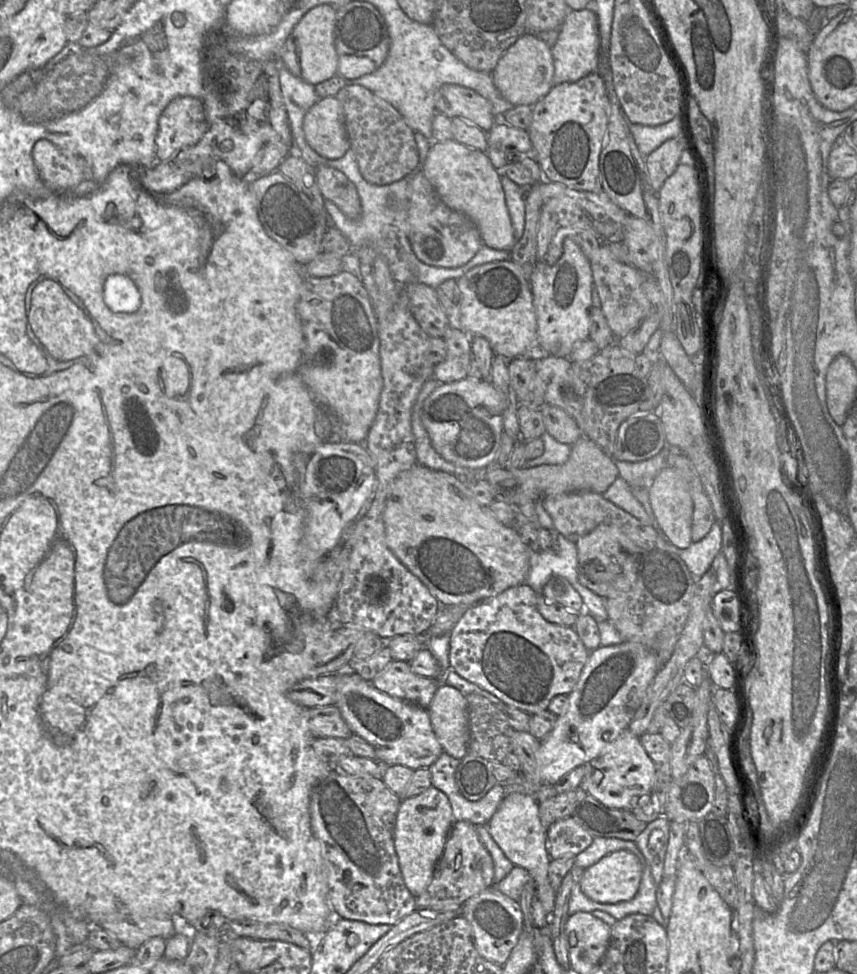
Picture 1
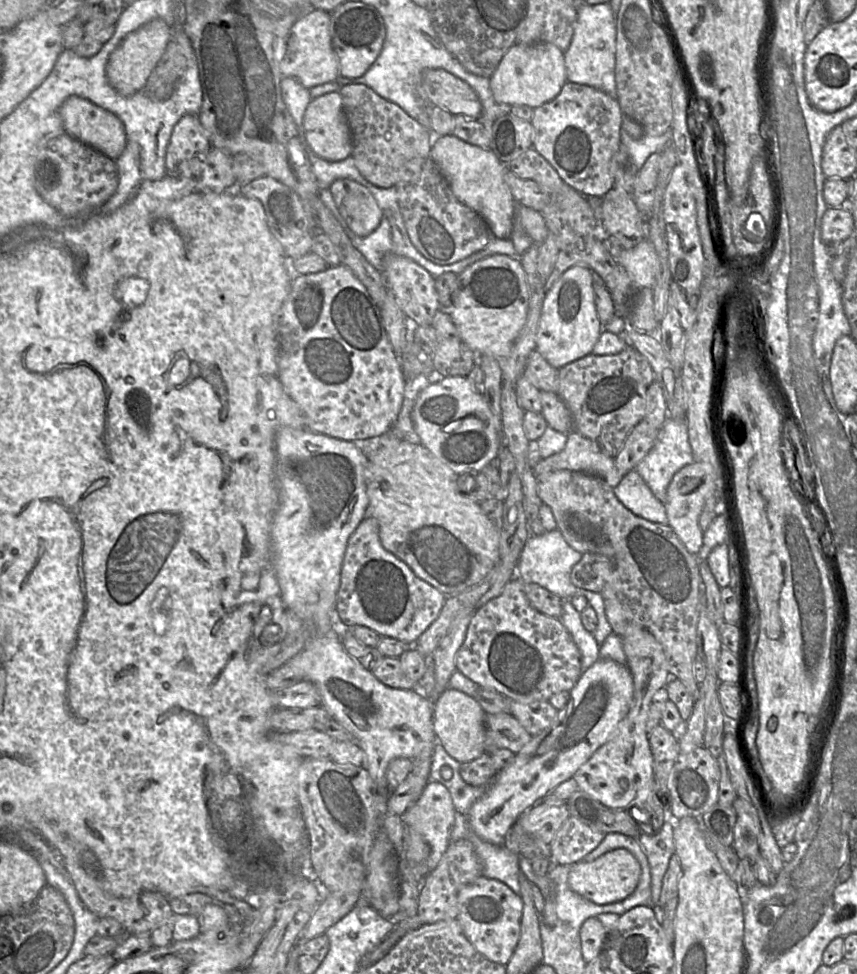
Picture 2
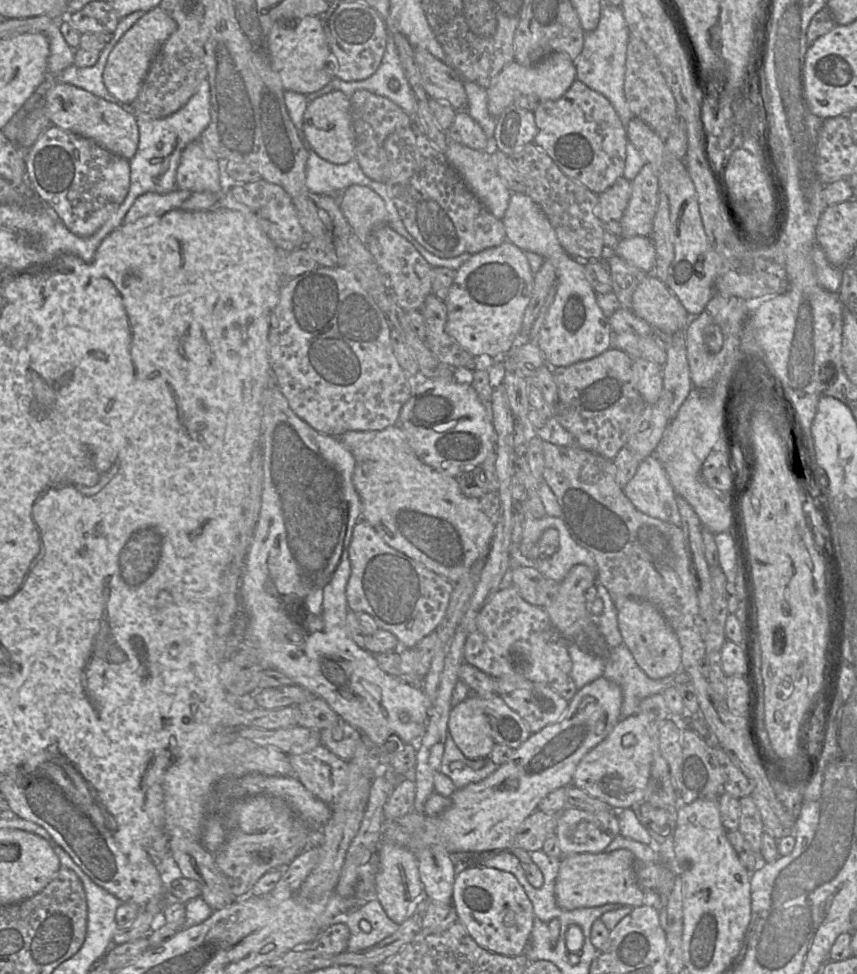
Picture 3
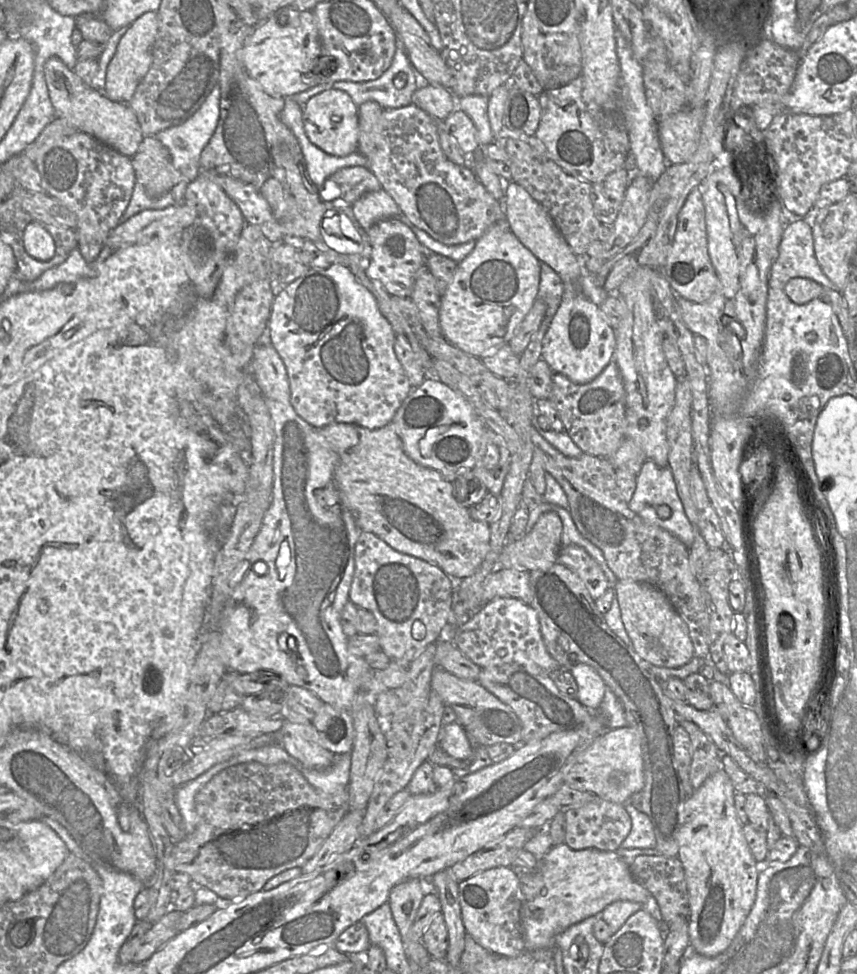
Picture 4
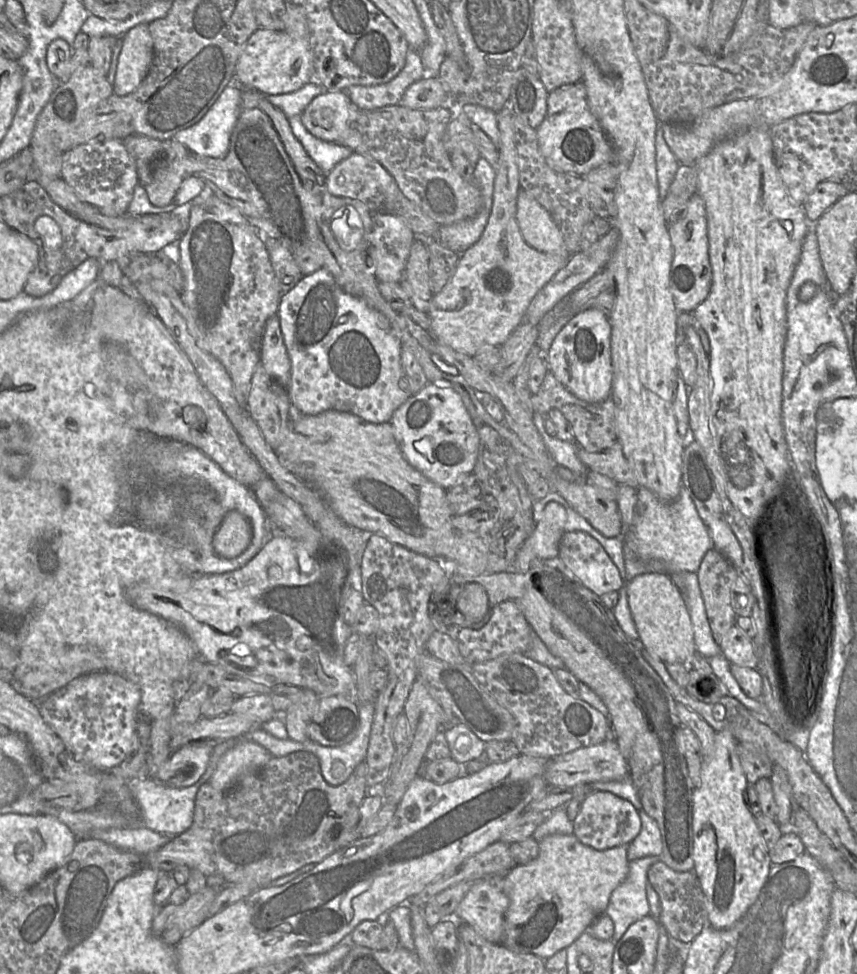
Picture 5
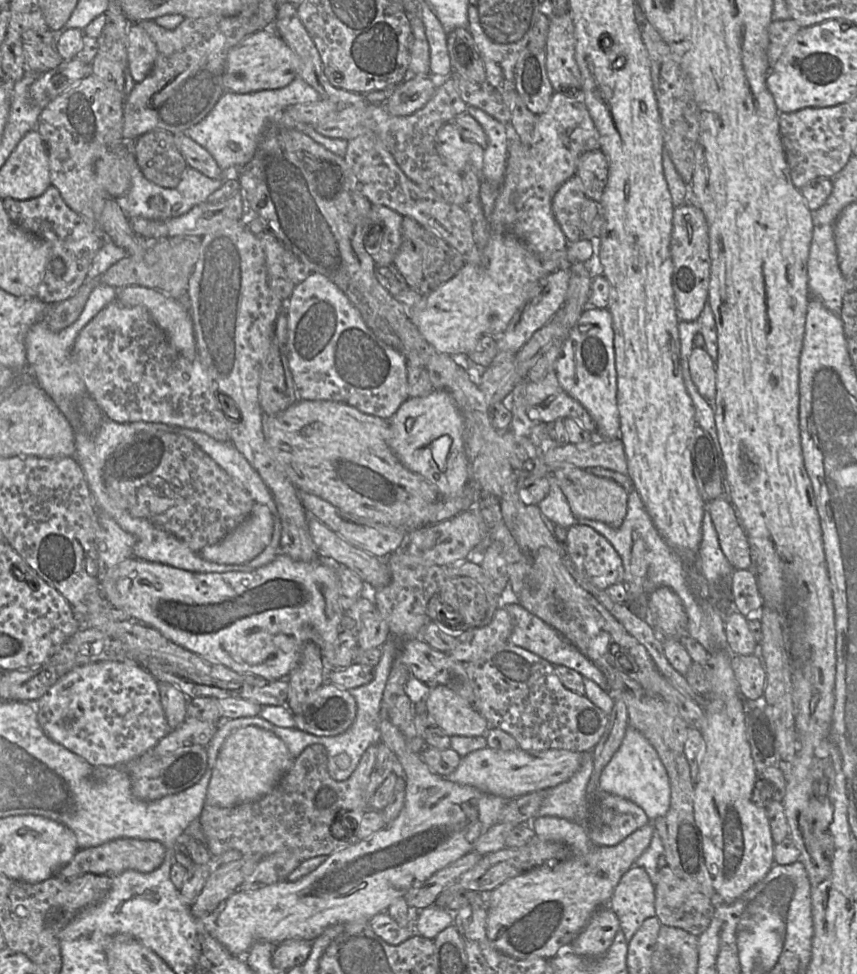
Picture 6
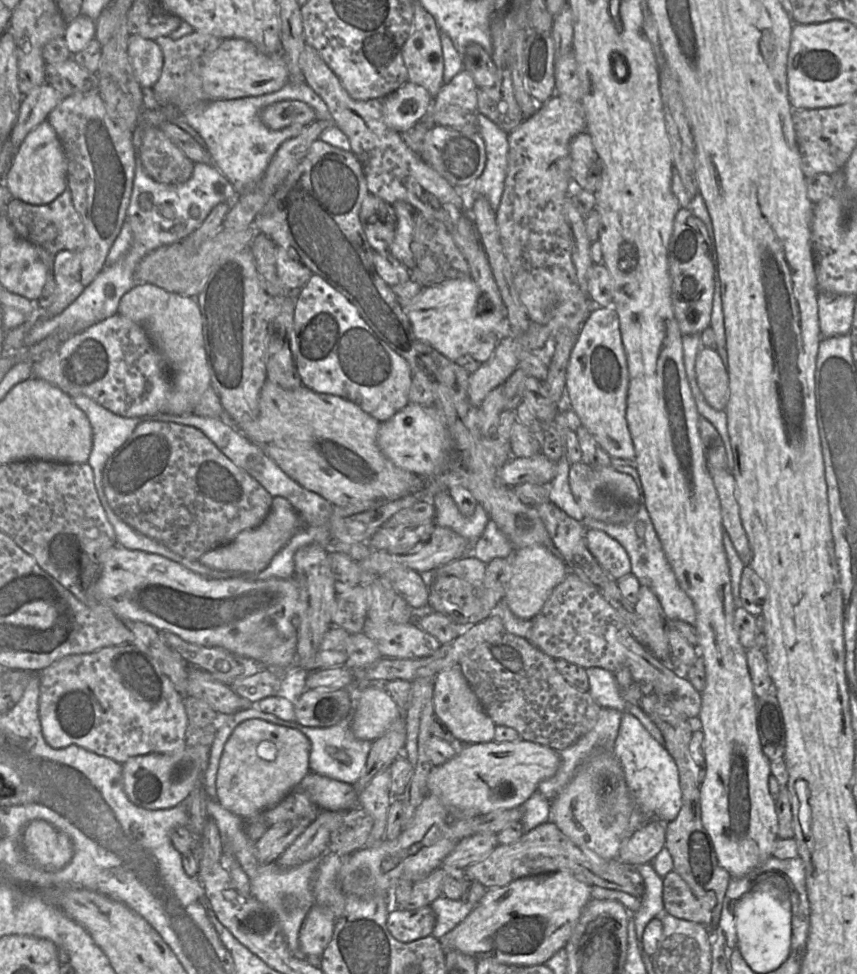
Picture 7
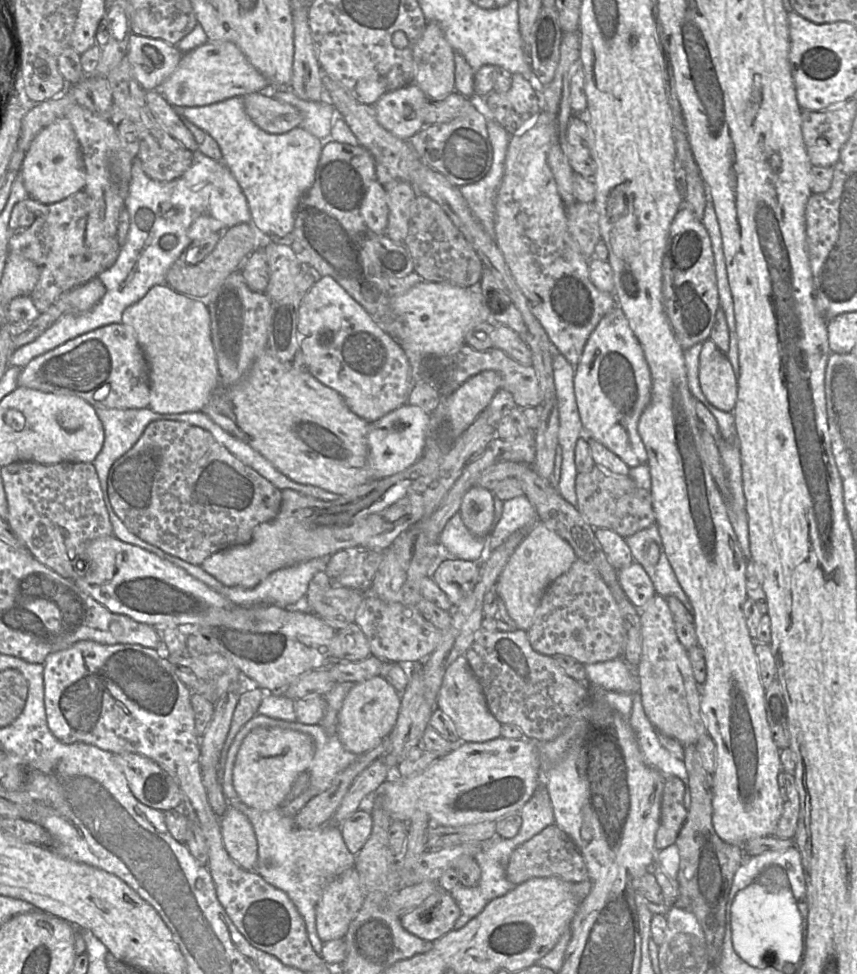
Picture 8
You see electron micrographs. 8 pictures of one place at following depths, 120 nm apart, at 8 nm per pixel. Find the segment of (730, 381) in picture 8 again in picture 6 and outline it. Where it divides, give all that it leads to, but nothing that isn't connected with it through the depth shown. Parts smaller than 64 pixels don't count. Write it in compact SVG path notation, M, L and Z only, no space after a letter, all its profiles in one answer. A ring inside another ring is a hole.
M694 347L689 356L689 370L698 392L713 402L716 396L716 365L704 348Z

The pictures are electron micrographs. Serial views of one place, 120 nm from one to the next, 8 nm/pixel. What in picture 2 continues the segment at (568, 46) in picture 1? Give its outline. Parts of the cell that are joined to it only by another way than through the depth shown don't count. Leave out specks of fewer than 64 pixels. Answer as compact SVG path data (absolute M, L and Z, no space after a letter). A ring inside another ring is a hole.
M608 3L597 5L577 4L577 18L569 48L563 53L567 82L596 88L617 98L615 81L616 16Z

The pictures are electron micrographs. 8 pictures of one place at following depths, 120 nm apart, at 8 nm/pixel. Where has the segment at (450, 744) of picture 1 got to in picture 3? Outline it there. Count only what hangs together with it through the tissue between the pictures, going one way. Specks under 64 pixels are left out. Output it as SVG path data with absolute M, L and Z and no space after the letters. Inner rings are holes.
M471 693L451 708L448 721L448 733L469 760L488 758L496 745L486 715L476 706L479 699Z

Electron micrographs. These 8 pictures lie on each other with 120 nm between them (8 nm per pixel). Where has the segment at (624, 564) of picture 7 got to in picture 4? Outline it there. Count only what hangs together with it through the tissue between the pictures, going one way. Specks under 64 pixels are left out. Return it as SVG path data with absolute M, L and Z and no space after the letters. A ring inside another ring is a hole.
M579 545L560 547L558 562L578 575L593 600L601 597L610 587L601 566Z

